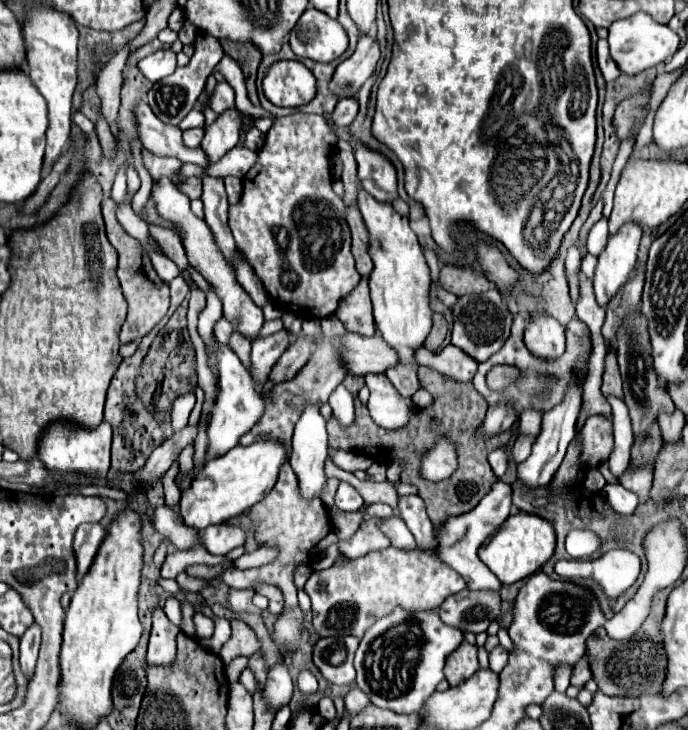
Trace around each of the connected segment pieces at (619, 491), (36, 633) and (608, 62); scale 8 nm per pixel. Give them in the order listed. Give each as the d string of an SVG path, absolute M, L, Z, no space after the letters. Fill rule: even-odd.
M606 484L604 496L606 496L606 502L610 504L610 508L622 516L630 516L638 506L638 496L620 484L616 484L616 486Z
M34 624L20 638L20 668L28 680L32 678L38 662L38 648L40 648L40 626Z
M598 40L596 44L596 60L598 60L598 66L604 74L604 80L606 82L612 82L620 76L620 68L618 64L610 58L610 52L608 52L608 42L606 40Z

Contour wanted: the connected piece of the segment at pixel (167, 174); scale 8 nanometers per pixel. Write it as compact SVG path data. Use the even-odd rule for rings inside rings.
M146 148L142 150L142 160L144 160L144 168L150 172L154 182L158 182L160 178L170 178L172 180L182 168L182 162L178 158L160 158Z

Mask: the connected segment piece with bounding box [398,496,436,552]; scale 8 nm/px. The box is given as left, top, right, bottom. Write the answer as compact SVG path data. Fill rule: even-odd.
M398 496L398 510L408 530L414 534L418 548L424 552L434 552L434 526L426 514L420 496Z

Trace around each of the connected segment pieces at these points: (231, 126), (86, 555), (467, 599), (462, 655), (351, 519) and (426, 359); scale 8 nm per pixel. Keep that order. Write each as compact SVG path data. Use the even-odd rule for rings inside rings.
M224 112L224 116L218 116L218 120L206 128L206 136L202 140L202 150L208 156L208 162L218 162L224 154L228 154L238 144L240 134L240 112Z
M82 524L76 532L76 560L78 560L78 568L82 572L82 576L88 572L88 568L92 566L96 552L100 550L100 544L106 538L106 530L100 524Z
M462 590L448 596L440 606L444 624L452 624L462 632L486 632L490 622L498 620L502 610L500 594L494 590Z
M464 642L448 658L444 674L446 674L446 680L450 682L450 686L458 686L460 682L468 680L472 676L472 672L476 672L476 668L478 668L478 646Z
M358 510L358 512L342 512L342 514L338 516L336 524L334 524L336 534L340 536L340 540L342 540L342 542L350 540L350 538L356 534L356 530L360 528L360 522L362 522L360 510Z
M448 344L440 352L430 352L428 348L420 348L420 352L416 352L416 360L418 360L418 364L428 366L456 382L472 380L476 366L478 366L476 360L472 360L468 354L464 354L454 344Z

